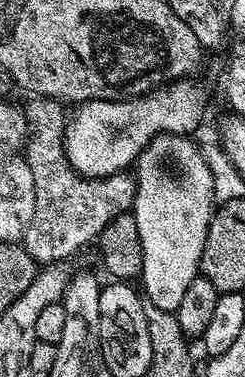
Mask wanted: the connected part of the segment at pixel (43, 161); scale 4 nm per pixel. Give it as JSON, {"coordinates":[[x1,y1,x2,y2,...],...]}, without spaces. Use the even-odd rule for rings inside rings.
{"coordinates":[[40,98,38,103,43,112,26,136,25,158,31,165,33,185,37,193,35,211,41,215,41,221,53,223,53,237,51,249,41,249,35,261,39,265,55,265,60,261,67,261,63,259,69,258,70,255,77,254,86,243,91,243,94,239,96,242,102,236,103,230,115,222,117,216,134,208,136,180,132,176,130,179,127,173,110,175,107,178,84,178,76,172,65,157,64,108,53,99],[67,199,69,205,63,205,61,213,55,213,55,207,51,207,51,203,67,203]]}

